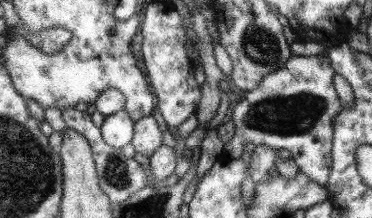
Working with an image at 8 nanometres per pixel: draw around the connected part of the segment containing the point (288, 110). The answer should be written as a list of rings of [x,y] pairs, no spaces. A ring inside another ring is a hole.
[[[290,56],[286,66],[264,76],[263,83],[256,90],[248,91],[237,101],[232,112],[234,136],[223,146],[223,156],[232,160],[240,159],[249,142],[254,145],[276,148],[277,151],[280,148],[286,148],[286,150],[290,150],[290,160],[298,165],[300,172],[318,184],[328,185],[334,162],[332,147],[335,138],[335,118],[343,108],[343,102],[335,90],[335,76],[335,69],[332,68],[331,60],[327,56]]]

